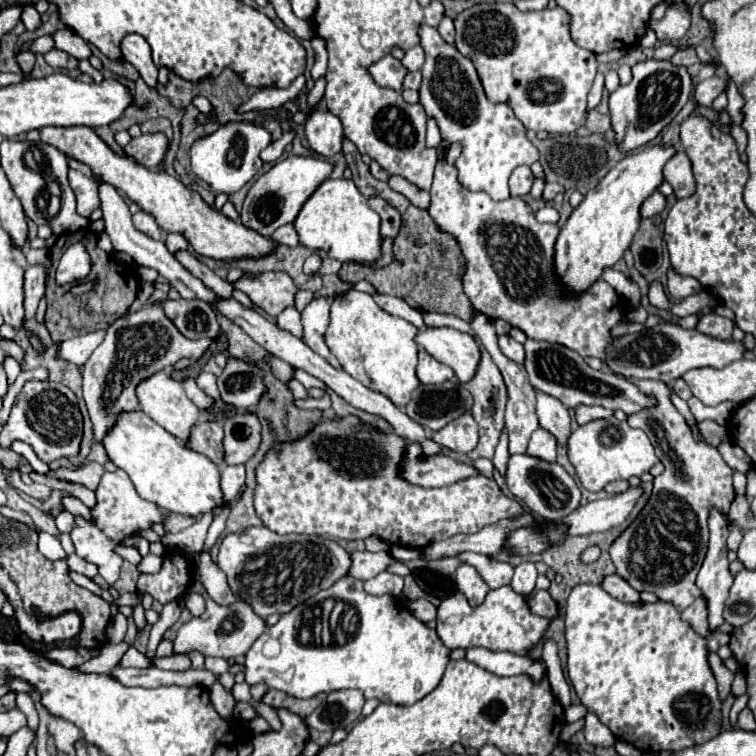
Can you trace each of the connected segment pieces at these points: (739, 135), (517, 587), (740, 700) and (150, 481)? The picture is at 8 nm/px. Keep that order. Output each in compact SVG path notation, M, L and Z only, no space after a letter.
M731 124L731 136L735 138L739 154L743 154L745 152L745 146L747 146L747 132L741 126L733 126Z
M521 562L515 568L515 576L511 580L511 588L521 594L521 596L529 596L535 588L535 580L537 580L537 568L533 562Z
M747 693L743 694L736 698L730 713L729 713L729 720L732 728L737 727L737 718L739 713L747 706L747 702L749 700L749 696Z
M141 410L121 416L121 424L117 424L117 428L105 436L103 446L111 462L127 472L139 496L163 510L195 518L211 512L217 506L229 506L229 502L223 500L217 466L207 456L187 450L173 434L169 434Z

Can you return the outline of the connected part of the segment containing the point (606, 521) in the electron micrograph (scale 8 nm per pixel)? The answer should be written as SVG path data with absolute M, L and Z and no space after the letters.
M629 488L623 494L589 502L585 506L579 506L575 512L571 512L561 522L569 524L569 536L609 530L613 526L619 526L631 514L641 494L643 494L641 488Z

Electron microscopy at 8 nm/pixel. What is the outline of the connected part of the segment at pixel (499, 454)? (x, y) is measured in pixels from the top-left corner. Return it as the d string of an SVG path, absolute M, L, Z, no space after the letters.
M503 432L503 434L501 434L501 442L499 442L497 450L495 450L495 458L493 458L495 468L497 468L503 476L505 476L505 464L507 464L507 460L509 460L509 452L507 452L507 434Z

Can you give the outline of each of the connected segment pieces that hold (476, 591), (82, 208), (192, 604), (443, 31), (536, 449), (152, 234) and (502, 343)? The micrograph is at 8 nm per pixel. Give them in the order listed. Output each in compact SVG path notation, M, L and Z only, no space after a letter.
M461 564L457 568L455 584L457 584L459 592L465 594L465 598L469 600L471 606L479 606L489 592L489 586L483 582L483 578L477 574L477 570L469 564Z
M69 170L69 186L75 192L77 198L77 212L85 218L91 216L93 210L97 210L101 206L101 198L99 198L99 184L95 182L93 176L85 176L77 170Z
M195 592L185 596L185 606L193 616L201 616L201 612L205 612L205 600L201 594L195 594Z
M451 18L441 20L441 24L439 24L439 34L443 36L445 42L449 42L449 44L455 42L455 26L453 26L453 20L451 20Z
M537 428L529 440L529 448L527 448L527 454L531 456L537 456L541 460L547 460L547 462L555 462L555 456L557 456L557 440L551 432L547 432L545 428Z
M139 210L137 214L133 214L133 224L135 224L137 230L141 230L145 236L149 236L149 238L153 238L153 240L163 240L163 236L165 236L163 230L157 226L155 218L149 216L149 214L143 212L143 210Z
M509 334L499 336L499 348L501 348L501 352L503 352L509 360L513 360L513 362L517 362L517 364L521 364L521 360L525 360L523 344L515 342Z

